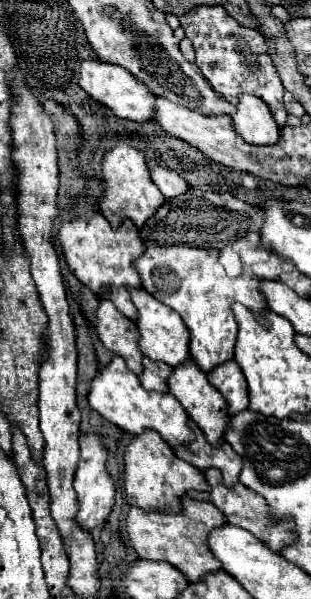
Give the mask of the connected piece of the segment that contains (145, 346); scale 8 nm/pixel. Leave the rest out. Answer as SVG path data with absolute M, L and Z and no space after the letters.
M131 290L131 298L139 310L137 326L139 326L139 334L141 334L141 338L139 338L141 352L147 358L165 362L173 368L183 364L189 358L189 330L187 330L185 322L181 320L181 316L175 310L171 310L167 304L161 304L159 300L155 300L145 290Z

